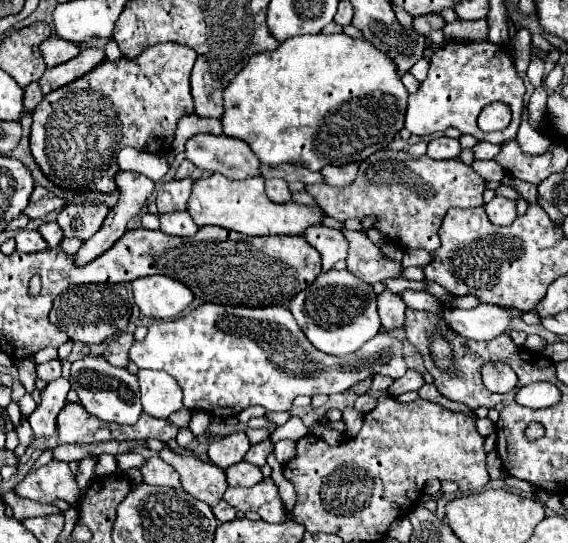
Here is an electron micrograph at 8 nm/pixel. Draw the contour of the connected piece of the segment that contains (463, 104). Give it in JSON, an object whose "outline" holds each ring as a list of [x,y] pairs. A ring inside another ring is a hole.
{"outline":[[[490,41],[484,43],[446,43],[446,45],[430,45],[434,49],[434,55],[430,59],[430,71],[428,77],[420,83],[420,89],[408,97],[408,111],[406,111],[406,129],[412,135],[432,135],[432,133],[442,133],[446,127],[456,127],[460,133],[468,133],[472,137],[476,137],[478,141],[490,141],[496,145],[502,145],[506,141],[516,139],[518,127],[520,127],[520,113],[524,107],[524,81],[518,77],[518,71],[508,55],[508,51],[502,45],[494,45]],[[494,101],[502,101],[506,105],[512,107],[512,123],[502,129],[502,131],[494,131],[494,133],[484,133],[478,129],[478,115],[480,111],[494,103]]]}

